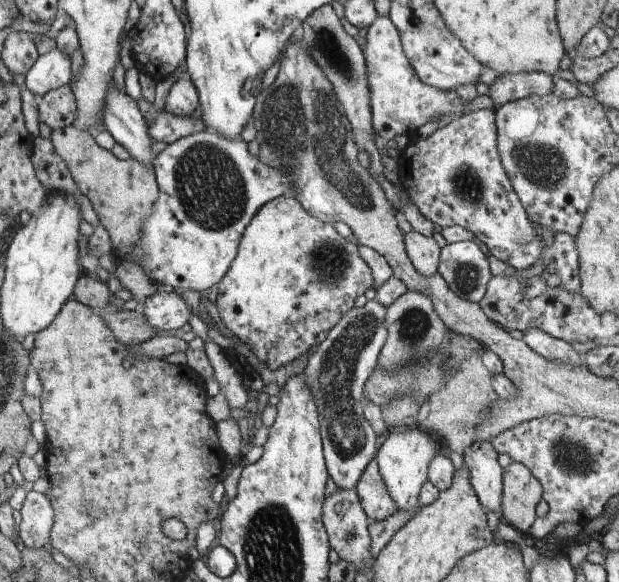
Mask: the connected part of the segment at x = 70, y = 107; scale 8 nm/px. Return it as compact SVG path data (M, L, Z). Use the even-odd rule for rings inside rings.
M70 85L48 91L38 105L39 121L53 130L70 127L77 118L76 97Z

